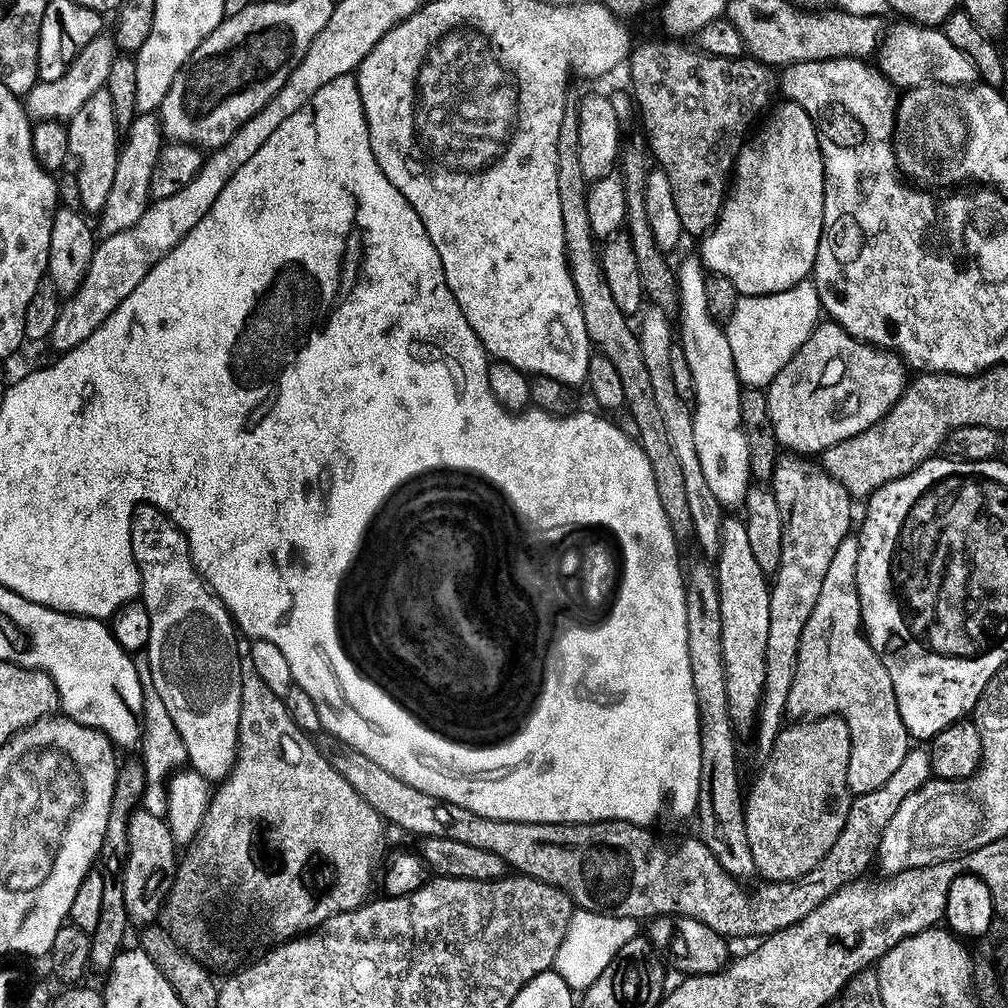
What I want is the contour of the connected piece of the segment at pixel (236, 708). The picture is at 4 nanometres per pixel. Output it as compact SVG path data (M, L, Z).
M208 587L204 591L204 612L198 610L196 614L190 614L186 620L182 620L178 626L174 626L168 636L164 638L162 646L147 646L146 648L156 648L158 660L146 660L147 667L152 671L152 684L154 687L154 695L162 698L162 706L166 706L166 714L170 714L170 718L174 718L174 729L178 732L184 740L185 750L188 752L187 763L191 765L195 771L199 772L205 779L212 784L218 784L228 779L231 774L236 757L238 755L238 740L239 740L239 726L241 716L241 702L242 702L242 668L241 656L239 654L239 646L241 641L238 637L238 629L233 621L232 613L228 611L228 607L224 605L219 596Z

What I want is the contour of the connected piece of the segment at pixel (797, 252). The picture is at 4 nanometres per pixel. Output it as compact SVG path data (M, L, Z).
M784 102L778 108L771 113L772 121L764 132L765 140L760 144L760 152L739 165L738 183L731 189L719 224L702 240L705 269L725 276L740 291L741 297L773 296L805 283L813 275L824 237L826 183L821 135L810 114L806 114L800 104Z

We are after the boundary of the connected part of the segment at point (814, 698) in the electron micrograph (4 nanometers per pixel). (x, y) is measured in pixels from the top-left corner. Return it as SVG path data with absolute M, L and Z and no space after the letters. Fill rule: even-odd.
M824 638L804 639L804 649L800 652L800 669L788 703L789 715L796 716L794 718L838 716L846 721L852 730L852 758L848 784L857 797L872 794L874 791L882 790L890 782L890 778L898 770L902 770L902 762L906 762L910 751L910 737L902 722L894 682L890 682L890 674L880 660L820 660L824 650Z

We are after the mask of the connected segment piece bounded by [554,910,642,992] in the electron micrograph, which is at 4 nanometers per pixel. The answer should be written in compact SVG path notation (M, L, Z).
M591 910L575 911L554 970L574 992L587 992L609 973L616 956L635 940L640 928L642 930L641 923L636 919L614 919Z

